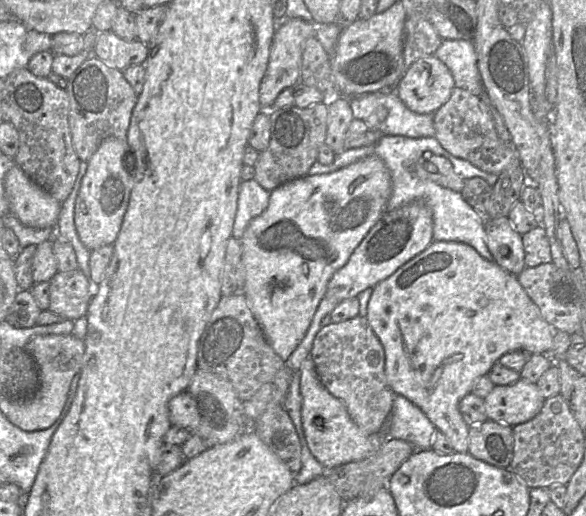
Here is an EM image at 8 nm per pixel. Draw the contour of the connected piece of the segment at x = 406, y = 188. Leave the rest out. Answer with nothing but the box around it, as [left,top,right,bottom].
[308,135,499,261]

